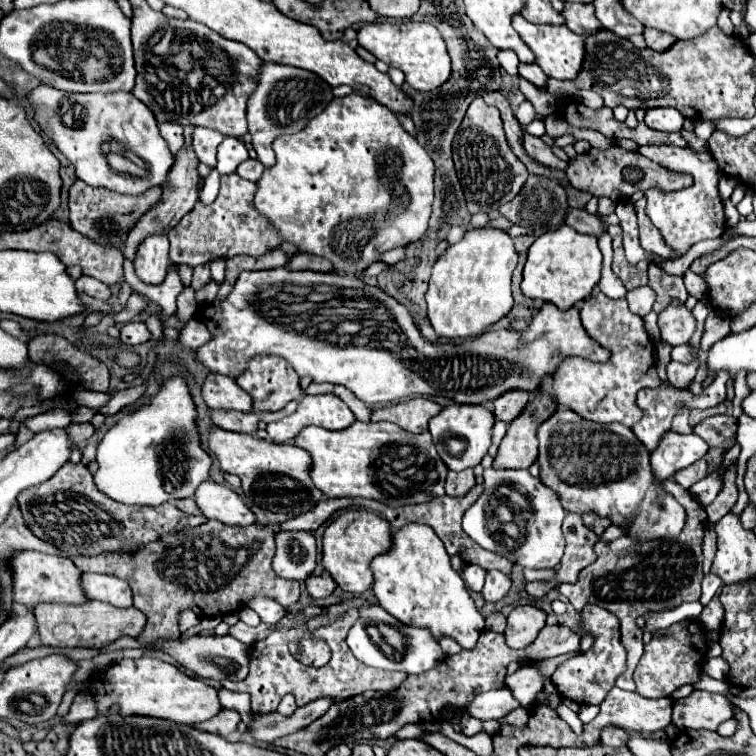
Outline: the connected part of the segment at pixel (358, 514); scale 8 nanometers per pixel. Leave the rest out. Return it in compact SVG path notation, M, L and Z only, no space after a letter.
M345 510L337 516L323 534L323 568L331 574L339 588L351 594L361 594L373 584L369 570L371 558L387 552L391 546L391 524L373 510Z

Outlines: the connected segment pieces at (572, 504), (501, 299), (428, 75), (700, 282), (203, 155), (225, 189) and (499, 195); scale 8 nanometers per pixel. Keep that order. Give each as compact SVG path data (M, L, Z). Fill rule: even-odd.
M557 408L557 412L539 426L537 438L539 438L539 464L541 464L539 478L543 478L543 484L547 484L559 494L565 510L575 514L595 512L597 516L611 518L611 524L623 526L627 534L639 542L655 538L675 538L681 534L687 520L687 512L675 500L673 494L667 494L663 490L663 482L655 482L647 448L637 440L631 428L619 422L613 424L591 422L581 418L569 408Z
M471 228L463 240L449 246L435 262L425 295L429 322L439 338L475 338L505 318L513 308L511 274L517 266L517 252L507 232L495 228Z
M401 22L401 24L365 24L357 30L357 42L373 56L383 60L385 64L399 68L405 74L405 80L411 88L427 92L439 88L451 74L451 60L445 48L445 42L439 30L427 22Z
M687 270L687 272L685 272L683 280L685 280L687 292L689 292L691 296L695 296L695 298L699 298L699 300L703 300L703 298L707 296L707 284L705 284L705 280L703 280L703 278L699 278L697 274L693 274L691 270Z
M195 128L193 130L193 150L199 158L199 162L207 164L207 166L215 166L217 160L215 160L215 152L217 152L217 146L221 144L225 136L211 130L211 128Z
M237 174L221 176L219 196L213 204L203 204L197 200L195 208L187 212L177 226L173 226L167 236L171 242L169 258L173 264L189 264L199 266L211 262L213 258L231 258L235 254L249 254L261 256L267 250L277 248L283 240L273 230L273 226L255 210L253 196L255 196L255 182L243 180Z
M477 96L469 104L467 114L455 134L453 162L465 192L467 210L471 214L497 210L501 204L509 202L511 198L515 198L515 194L519 194L519 190L523 188L523 182L529 176L527 168L519 162L519 158L515 158L511 148L507 146L499 110L495 110L493 106L487 106L481 96Z

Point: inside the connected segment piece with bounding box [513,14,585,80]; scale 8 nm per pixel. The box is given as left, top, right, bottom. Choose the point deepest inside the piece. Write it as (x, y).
(559, 52)

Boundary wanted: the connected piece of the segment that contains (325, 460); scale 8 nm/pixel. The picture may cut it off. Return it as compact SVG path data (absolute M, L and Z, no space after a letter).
M353 422L347 430L323 430L319 426L305 426L299 436L293 438L295 446L305 448L311 454L311 480L323 496L329 498L373 498L387 506L419 504L443 496L443 484L447 466L439 458L429 432L411 434L391 422Z

